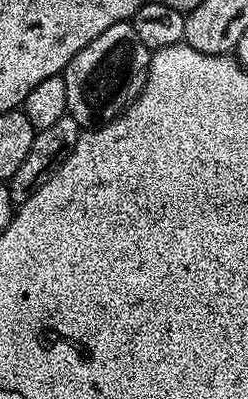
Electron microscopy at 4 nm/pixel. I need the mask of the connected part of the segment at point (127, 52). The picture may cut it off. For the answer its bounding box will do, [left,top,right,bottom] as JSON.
[61,22,152,130]

